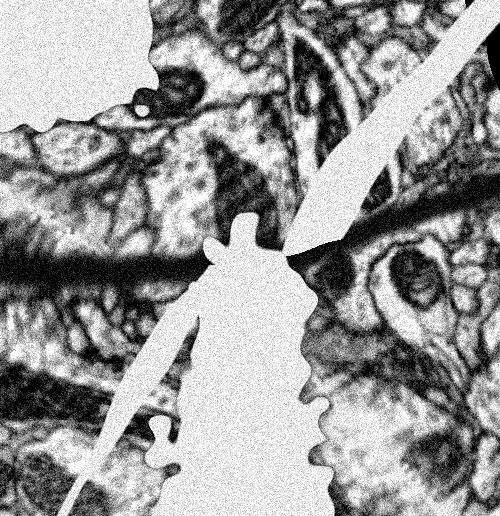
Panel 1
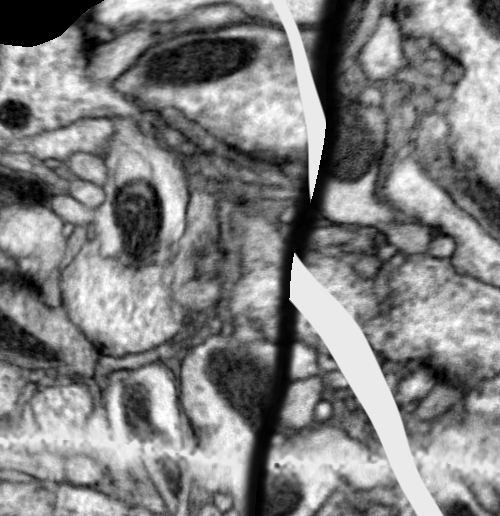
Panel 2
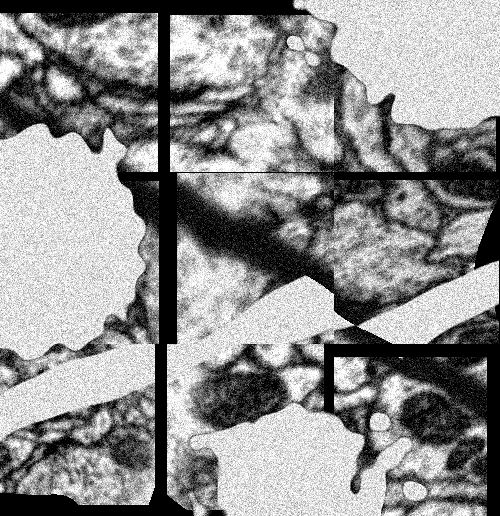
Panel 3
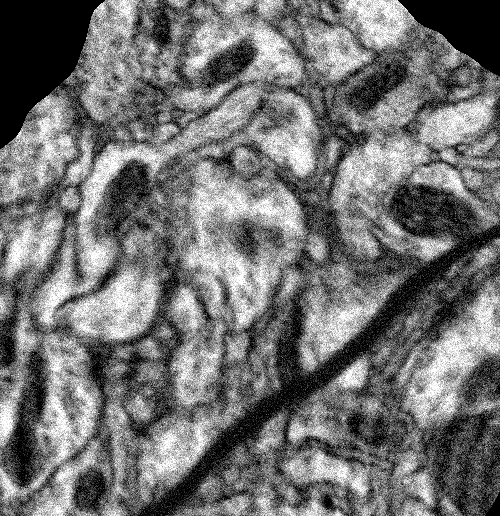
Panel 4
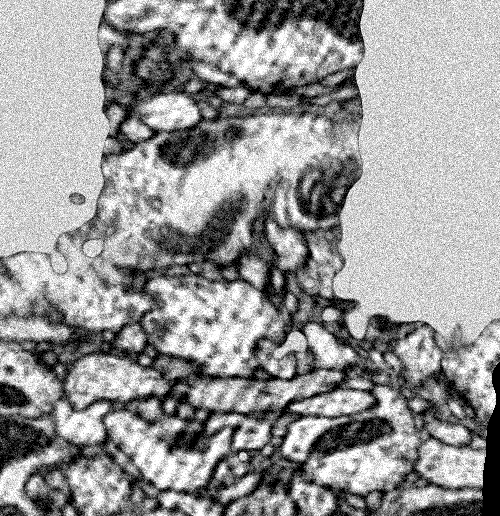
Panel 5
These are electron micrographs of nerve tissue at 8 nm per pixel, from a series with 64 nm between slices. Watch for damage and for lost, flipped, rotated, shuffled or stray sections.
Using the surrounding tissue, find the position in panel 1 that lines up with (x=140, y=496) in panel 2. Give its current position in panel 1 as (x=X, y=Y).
(x=327, y=19)

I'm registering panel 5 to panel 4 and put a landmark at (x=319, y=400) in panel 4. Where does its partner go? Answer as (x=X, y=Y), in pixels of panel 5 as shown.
(x=142, y=122)

